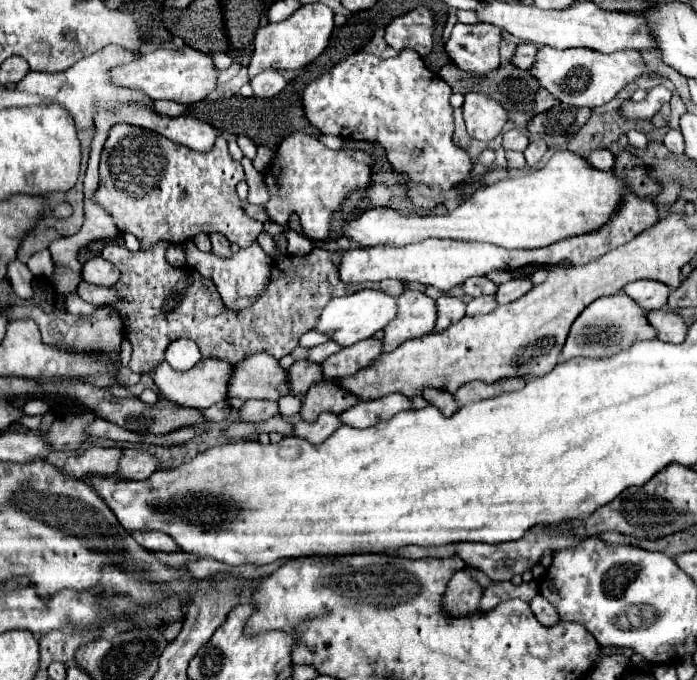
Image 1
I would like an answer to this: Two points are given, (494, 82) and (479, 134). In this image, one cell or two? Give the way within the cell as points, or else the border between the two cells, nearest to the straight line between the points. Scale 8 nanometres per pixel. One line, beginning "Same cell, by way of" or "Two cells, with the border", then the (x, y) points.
Two cells, with the border (465, 95), (469, 93), (480, 93), (485, 94), (486, 96), (493, 98), (494, 100), (497, 100), (504, 107), (504, 110), (507, 112), (508, 121)

